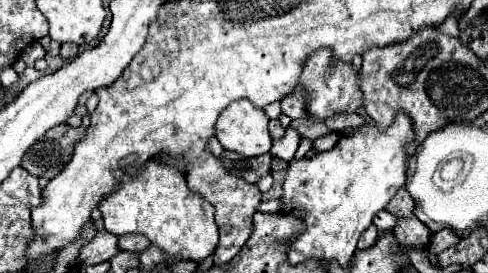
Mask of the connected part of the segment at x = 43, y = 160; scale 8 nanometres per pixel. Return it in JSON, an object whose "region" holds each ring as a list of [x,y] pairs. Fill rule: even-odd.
{"region":[[[58,125],[56,129],[50,129],[32,149],[28,149],[22,167],[44,179],[56,177],[66,161],[70,161],[72,145],[84,135],[84,127],[70,127],[70,125]]]}

